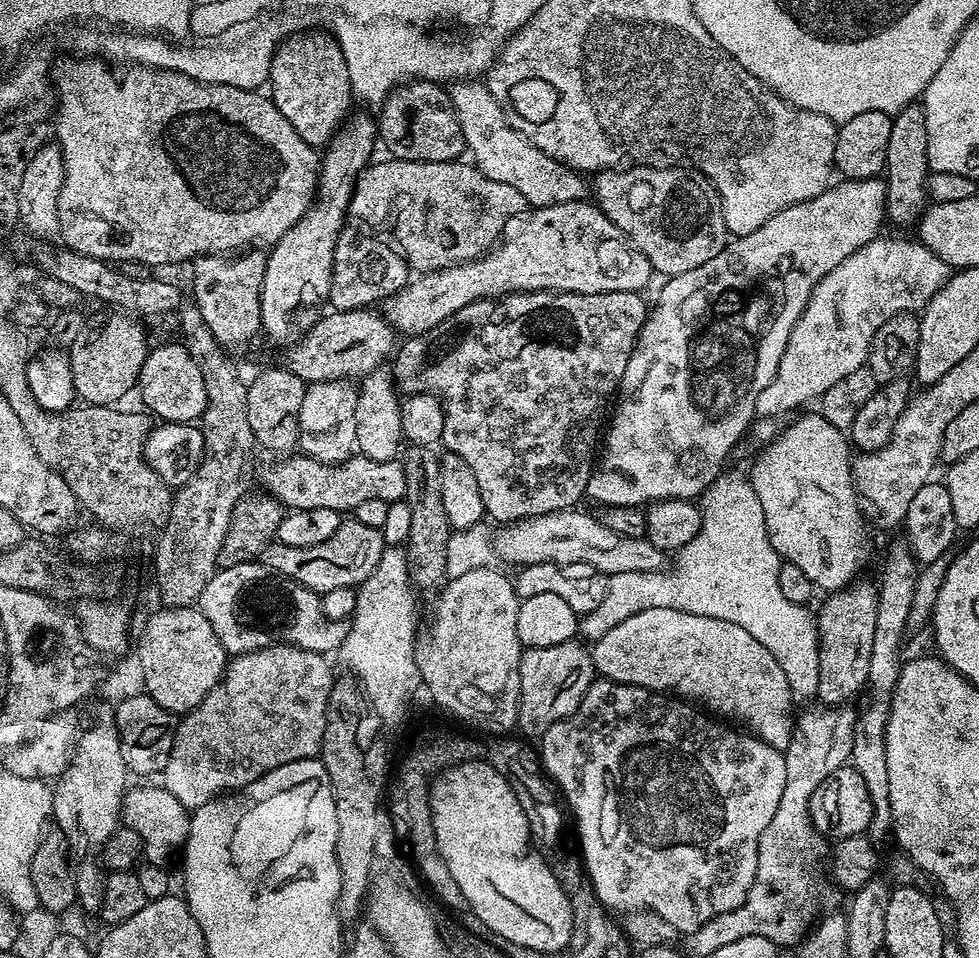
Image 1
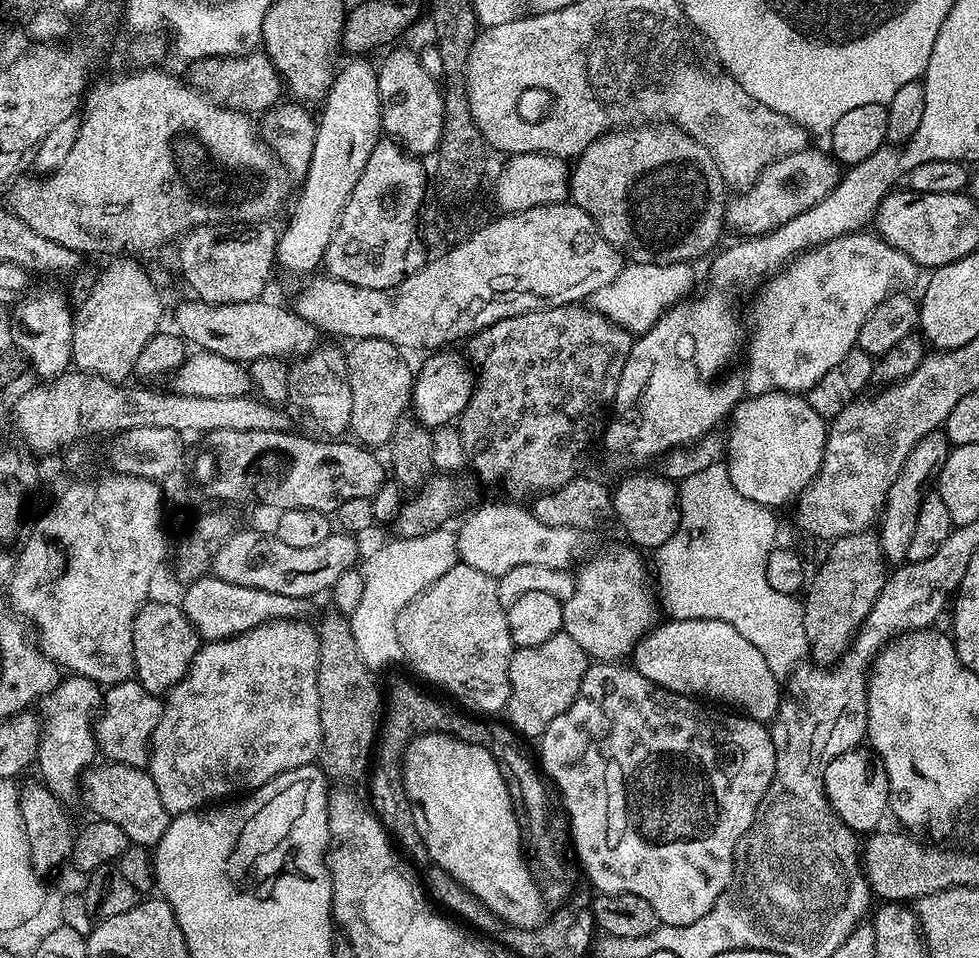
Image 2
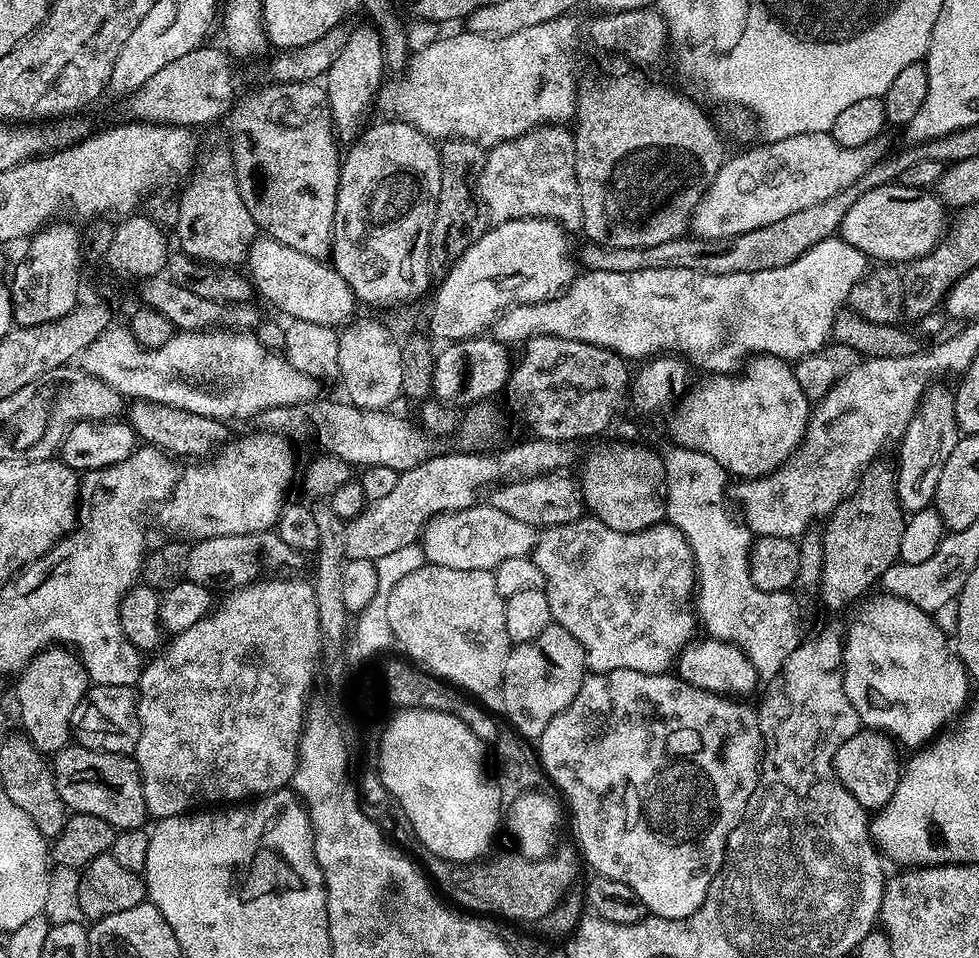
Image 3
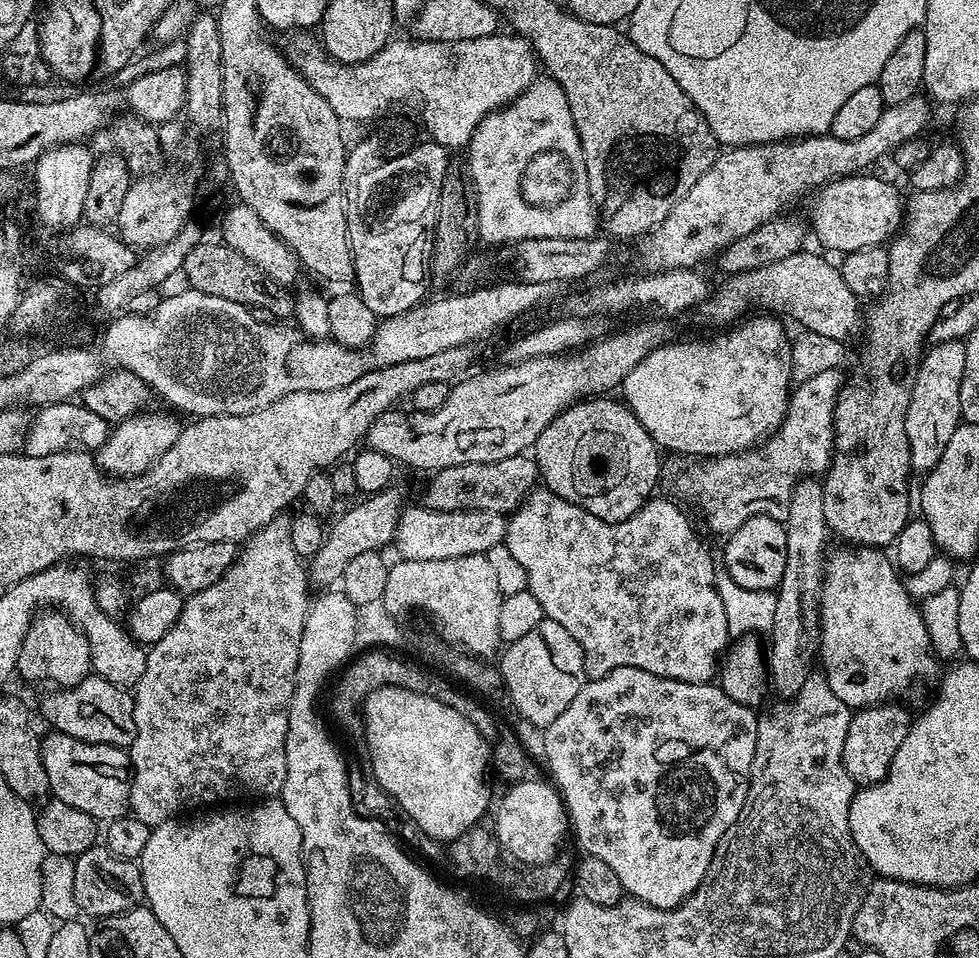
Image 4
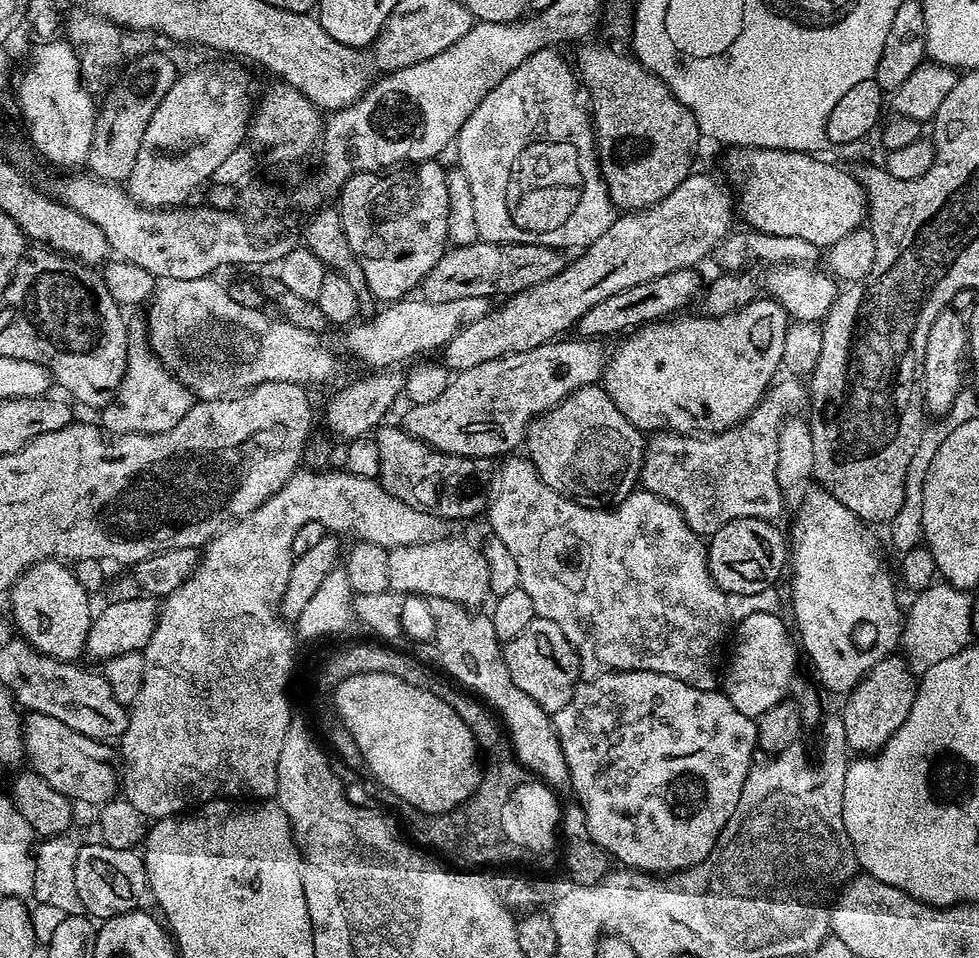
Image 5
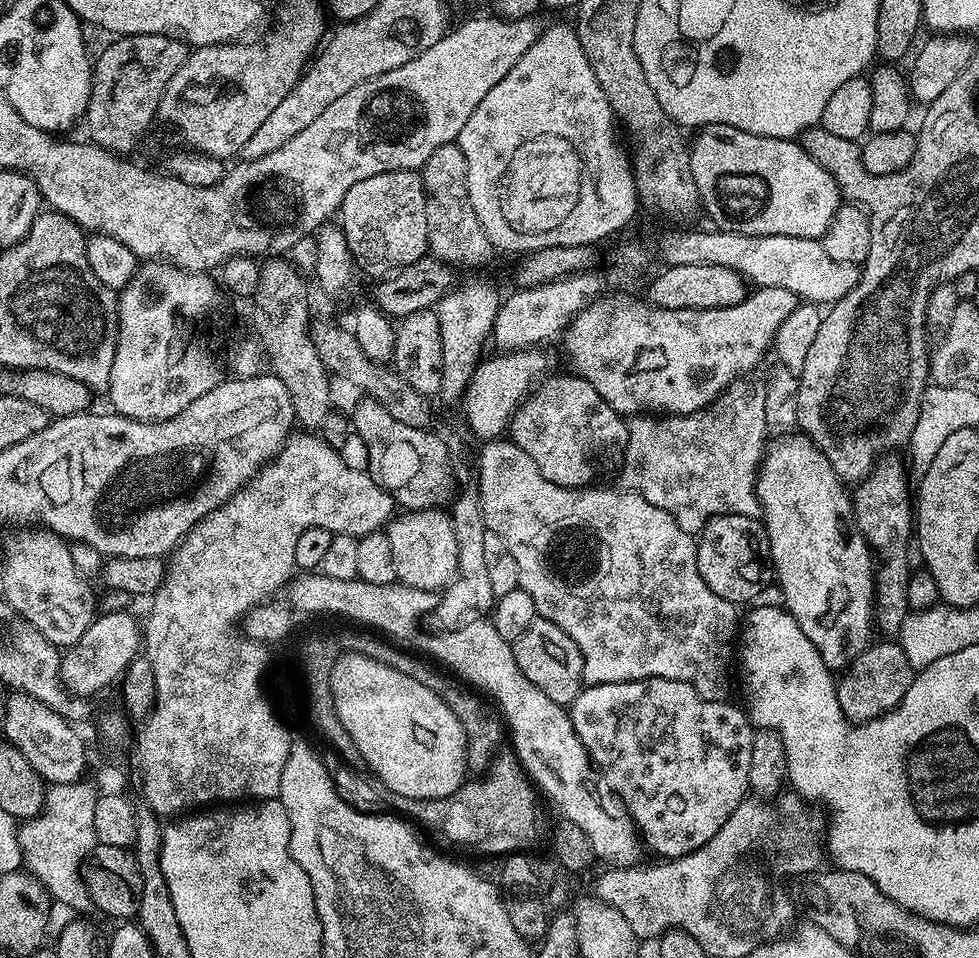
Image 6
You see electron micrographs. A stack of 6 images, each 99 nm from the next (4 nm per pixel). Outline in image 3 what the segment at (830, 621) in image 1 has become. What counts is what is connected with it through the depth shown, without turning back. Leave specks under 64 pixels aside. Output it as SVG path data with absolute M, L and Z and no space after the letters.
M873 462L868 465L863 476L860 477L857 486L851 496L847 496L838 507L827 517L823 525L822 539L824 553L822 554L822 570L818 587L820 600L828 608L844 608L852 603L858 596L863 597L871 584L875 585L880 577L890 570L892 564L900 558L900 543L902 542L902 530L906 513L898 502L896 493L896 474L891 463L880 464Z

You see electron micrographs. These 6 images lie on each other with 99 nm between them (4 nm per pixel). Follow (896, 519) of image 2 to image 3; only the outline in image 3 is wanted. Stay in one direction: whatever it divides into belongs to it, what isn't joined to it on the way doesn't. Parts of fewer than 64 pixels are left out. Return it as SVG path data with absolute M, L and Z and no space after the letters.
M932 386L925 392L910 426L906 426L906 434L898 442L900 461L894 464L896 493L901 508L908 514L927 508L935 501L938 478L942 478L942 466L946 458L950 458L962 435L956 421L953 389L940 387Z

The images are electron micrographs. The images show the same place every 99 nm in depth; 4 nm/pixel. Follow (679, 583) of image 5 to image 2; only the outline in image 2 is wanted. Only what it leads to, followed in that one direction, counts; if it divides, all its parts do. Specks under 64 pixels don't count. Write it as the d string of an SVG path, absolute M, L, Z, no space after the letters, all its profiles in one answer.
M635 547L616 548L613 552L608 552L605 556L596 556L593 560L588 560L580 569L575 569L574 594L570 594L568 600L563 601L564 606L564 626L563 631L568 633L578 646L593 661L596 662L620 662L625 658L631 657L636 643L651 632L657 623L658 600L648 589L648 580L650 584L650 568L644 565L644 560Z

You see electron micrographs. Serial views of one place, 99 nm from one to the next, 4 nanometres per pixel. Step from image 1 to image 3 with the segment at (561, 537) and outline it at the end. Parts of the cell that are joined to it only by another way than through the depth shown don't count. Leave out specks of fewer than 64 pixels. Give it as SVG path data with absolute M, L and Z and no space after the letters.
M480 502L473 508L462 509L461 512L442 513L425 525L422 535L422 547L425 561L438 566L450 566L450 570L486 570L492 572L506 558L518 558L531 553L536 547L537 529L526 522L518 522L518 518L510 518L502 510L493 508L491 503Z

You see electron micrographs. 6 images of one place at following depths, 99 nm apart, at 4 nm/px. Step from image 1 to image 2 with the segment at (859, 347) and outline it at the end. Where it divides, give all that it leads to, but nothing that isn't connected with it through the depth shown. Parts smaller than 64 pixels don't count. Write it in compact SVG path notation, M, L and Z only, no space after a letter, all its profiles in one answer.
M868 230L851 232L845 236L839 236L833 240L826 241L825 244L819 244L817 248L810 248L807 252L801 252L795 260L784 265L775 276L771 277L763 285L764 293L756 300L756 305L752 308L752 328L750 324L750 339L746 344L746 364L748 360L748 372L746 371L746 388L749 393L759 394L761 392L794 392L797 394L807 393L809 388L816 385L822 378L822 374L828 374L850 354L853 348L857 347L856 339L862 330L862 326L868 317L883 300L894 295L896 292L908 292L911 284L916 280L918 265L910 259L902 250L888 244L879 234L873 234Z

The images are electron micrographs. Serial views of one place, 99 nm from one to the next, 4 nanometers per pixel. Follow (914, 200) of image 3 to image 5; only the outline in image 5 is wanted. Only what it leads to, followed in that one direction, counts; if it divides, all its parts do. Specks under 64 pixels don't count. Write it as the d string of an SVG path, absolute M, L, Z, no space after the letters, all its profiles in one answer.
M737 148L724 160L728 171L727 183L733 189L740 188L738 196L738 216L745 220L749 229L766 235L785 236L786 238L804 238L820 250L827 249L829 244L846 238L866 220L866 197L863 187L855 175L839 172L832 164L816 160L815 155L807 152L791 152L777 148Z

